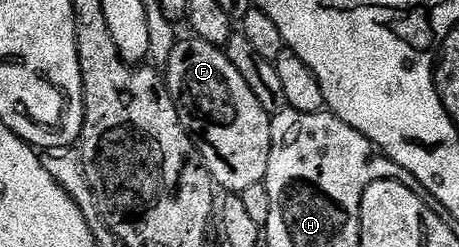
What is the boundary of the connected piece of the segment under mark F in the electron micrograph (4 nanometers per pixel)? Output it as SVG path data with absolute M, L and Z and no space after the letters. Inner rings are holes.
M196 37L188 38L178 38L169 58L167 82L177 103L181 124L195 140L210 180L218 188L226 187L224 190L229 193L264 183L271 157L270 112L259 105L259 97L251 93L251 85L243 81L239 69L231 65L222 48Z

